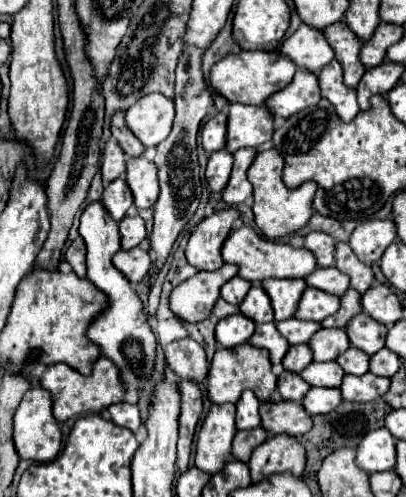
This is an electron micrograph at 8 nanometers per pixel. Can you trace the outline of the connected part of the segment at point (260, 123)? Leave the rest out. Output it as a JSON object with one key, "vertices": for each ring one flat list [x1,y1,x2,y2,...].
{"vertices":[[231,104,229,108,229,130,227,130,227,150,235,152,245,146,259,148,273,136,273,114,265,104,253,108,247,104]]}

